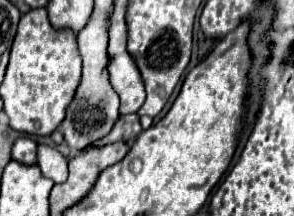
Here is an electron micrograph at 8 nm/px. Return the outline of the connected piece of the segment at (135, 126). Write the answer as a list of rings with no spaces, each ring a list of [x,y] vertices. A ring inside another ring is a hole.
[[[126,114],[126,116],[120,116],[120,120],[112,128],[112,132],[104,140],[96,142],[96,146],[114,144],[114,142],[132,142],[140,132],[142,132],[142,126],[138,122],[138,116],[136,114]]]

